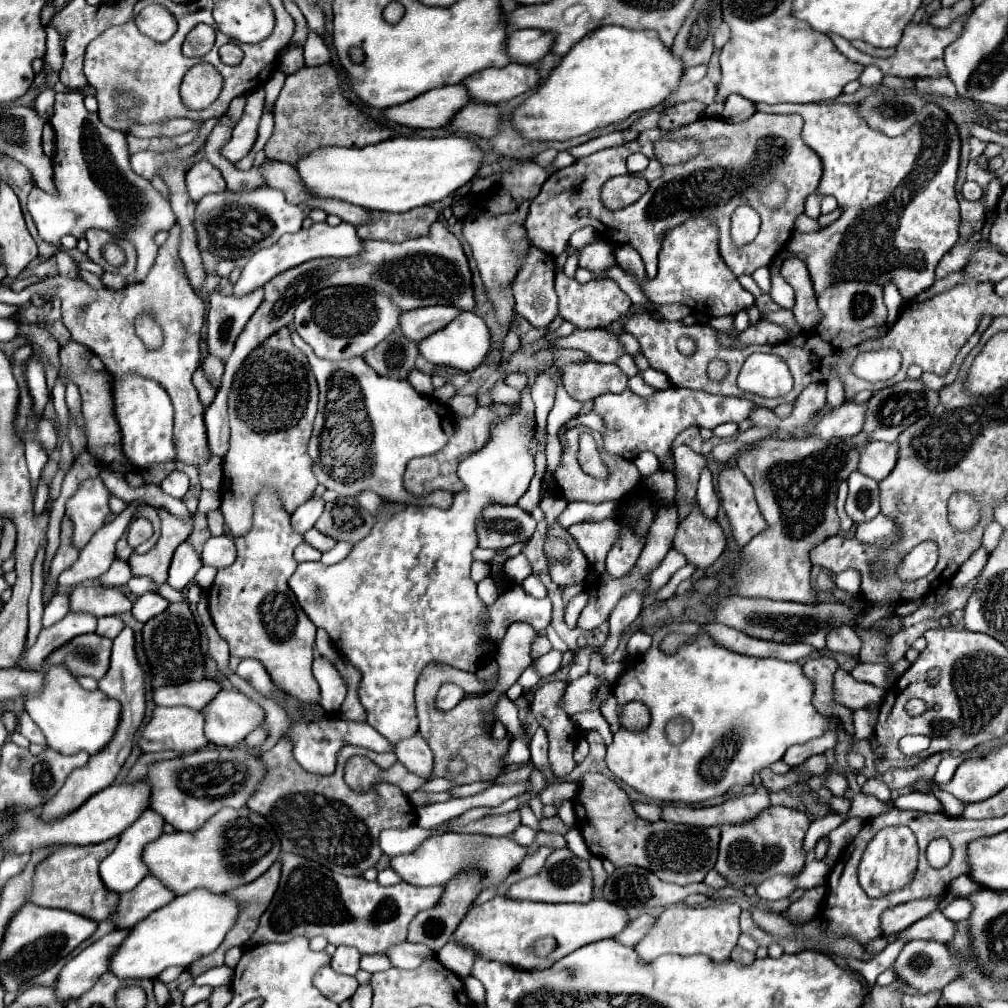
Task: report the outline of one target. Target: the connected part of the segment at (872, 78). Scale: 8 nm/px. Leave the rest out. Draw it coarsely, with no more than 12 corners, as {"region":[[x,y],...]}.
{"region":[[875,66],[865,67],[859,77],[863,86],[882,83],[884,75]]}

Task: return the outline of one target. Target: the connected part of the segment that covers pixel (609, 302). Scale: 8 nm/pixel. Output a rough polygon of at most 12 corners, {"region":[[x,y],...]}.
{"region":[[559,272],[559,315],[579,329],[629,313],[615,281],[577,283]]}

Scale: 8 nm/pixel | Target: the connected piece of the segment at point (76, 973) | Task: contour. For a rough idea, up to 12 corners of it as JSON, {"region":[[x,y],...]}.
{"region":[[115,929],[73,957],[55,985],[61,1003],[107,973],[129,935]]}

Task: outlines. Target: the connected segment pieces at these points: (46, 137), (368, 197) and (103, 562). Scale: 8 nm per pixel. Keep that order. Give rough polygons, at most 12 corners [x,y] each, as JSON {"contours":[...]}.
{"contours":[[[49,123],[43,129],[43,153],[55,153],[55,129]],[[465,137],[317,149],[307,191],[405,213],[481,169]],[[141,501],[103,525],[81,549],[79,559],[59,575],[75,587],[107,573],[115,543]]]}

